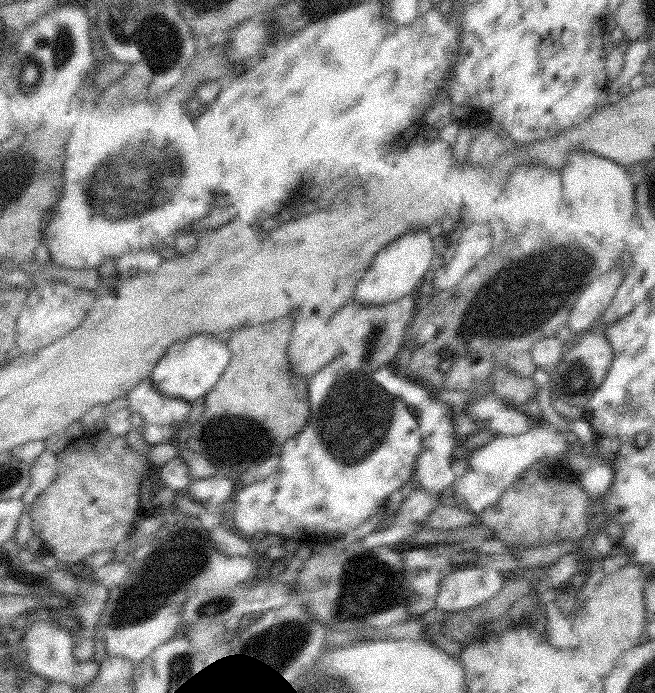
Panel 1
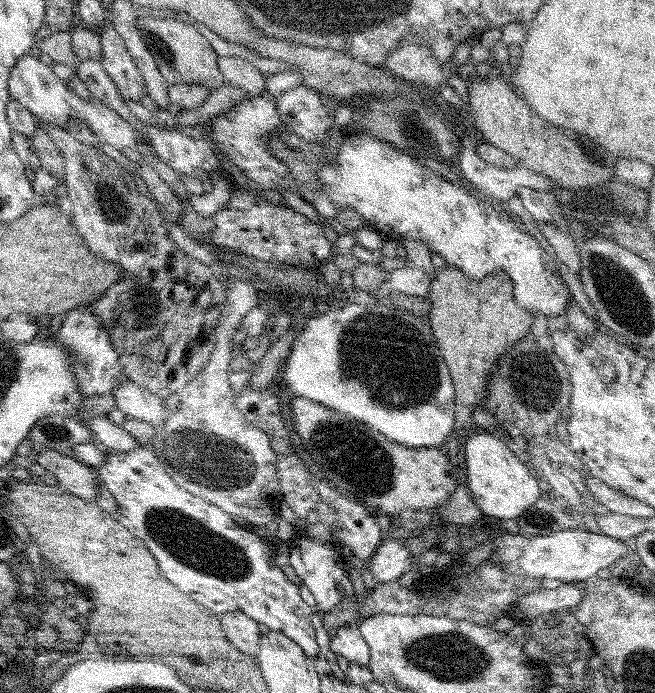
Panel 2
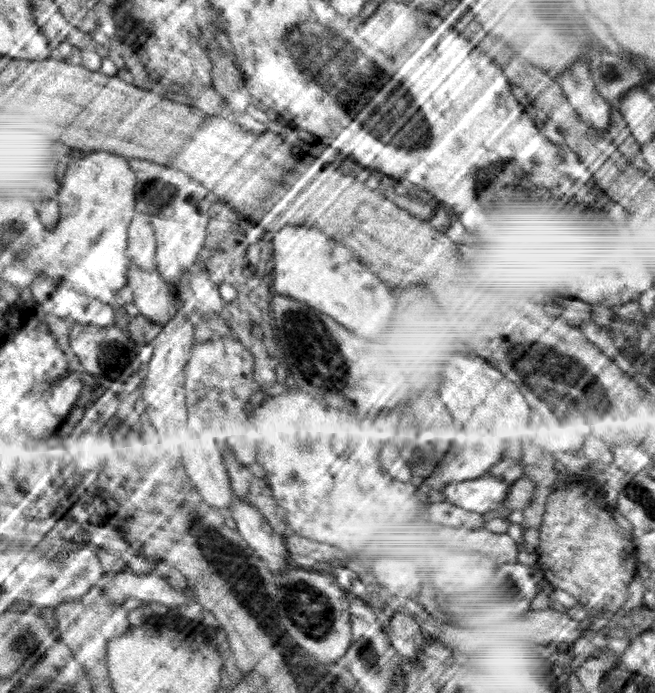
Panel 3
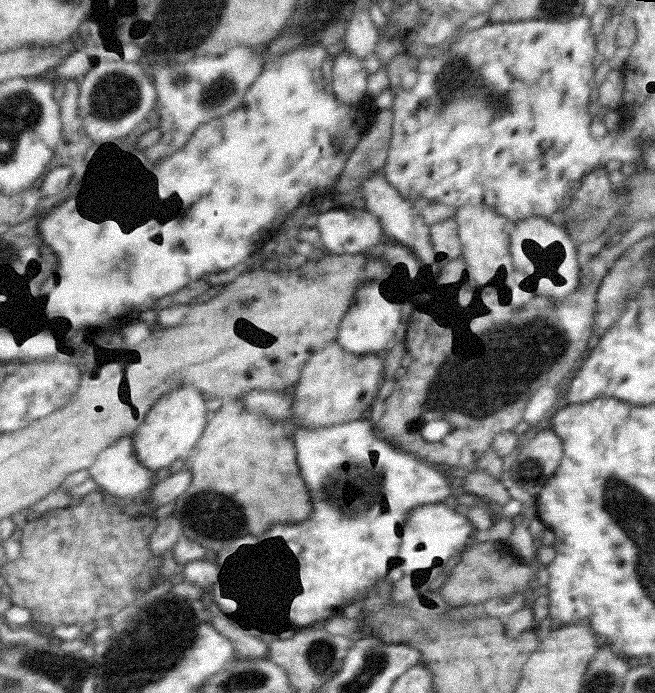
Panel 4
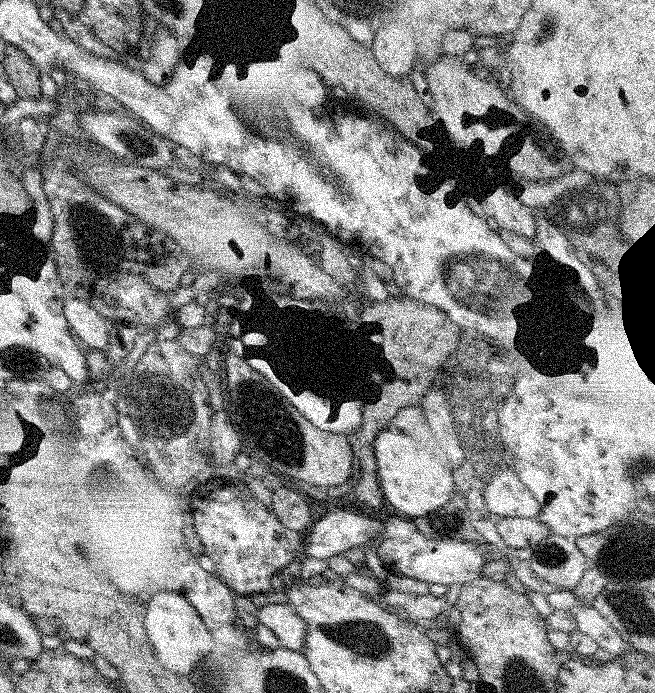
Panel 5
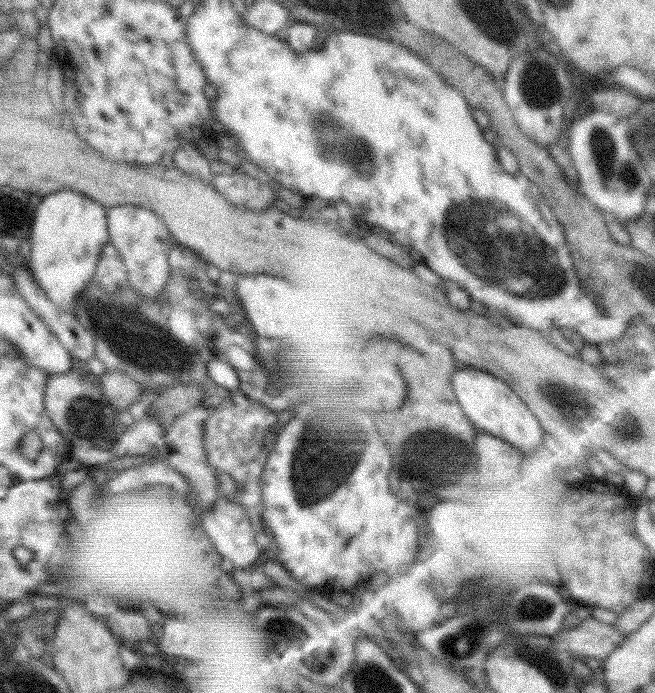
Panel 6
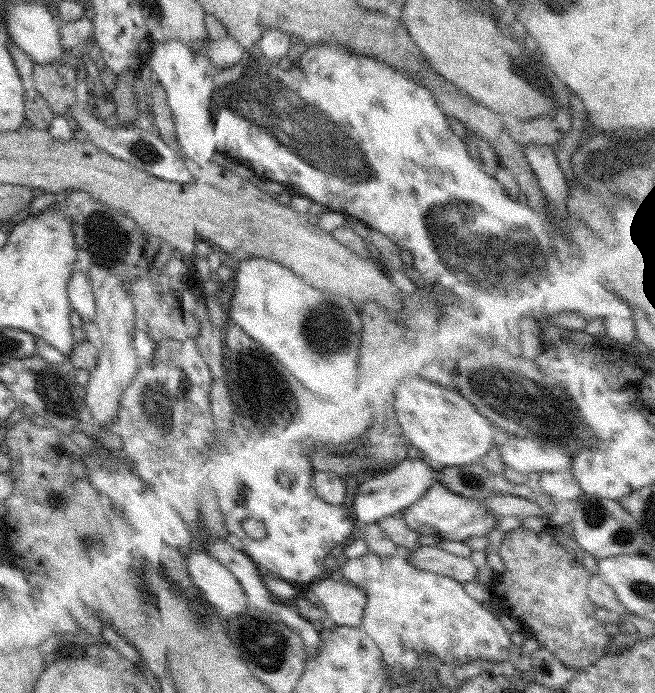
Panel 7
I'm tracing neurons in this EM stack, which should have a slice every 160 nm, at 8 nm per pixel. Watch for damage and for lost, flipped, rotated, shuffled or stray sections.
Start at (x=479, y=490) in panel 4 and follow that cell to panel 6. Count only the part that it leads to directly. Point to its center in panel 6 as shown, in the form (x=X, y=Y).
(x=183, y=399)

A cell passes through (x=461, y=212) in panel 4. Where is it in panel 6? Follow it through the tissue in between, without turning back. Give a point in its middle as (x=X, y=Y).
(x=142, y=238)

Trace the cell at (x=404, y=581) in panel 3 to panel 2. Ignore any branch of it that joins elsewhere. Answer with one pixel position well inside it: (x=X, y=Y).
(x=352, y=645)

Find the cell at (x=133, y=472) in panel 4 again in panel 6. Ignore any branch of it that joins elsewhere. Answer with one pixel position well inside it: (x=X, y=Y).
(x=498, y=460)

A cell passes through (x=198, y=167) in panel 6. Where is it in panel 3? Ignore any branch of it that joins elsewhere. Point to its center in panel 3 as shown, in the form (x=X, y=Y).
(x=227, y=80)

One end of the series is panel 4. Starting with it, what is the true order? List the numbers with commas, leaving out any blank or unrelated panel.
4, 1, 6, 3, 7, 5, 2

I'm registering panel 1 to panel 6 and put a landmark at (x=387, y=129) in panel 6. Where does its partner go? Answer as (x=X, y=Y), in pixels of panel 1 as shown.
(x=302, y=112)

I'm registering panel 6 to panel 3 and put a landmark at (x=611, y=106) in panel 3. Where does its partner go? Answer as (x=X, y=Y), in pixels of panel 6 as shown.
(x=569, y=140)

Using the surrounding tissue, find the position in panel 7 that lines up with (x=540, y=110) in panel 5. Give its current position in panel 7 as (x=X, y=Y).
(x=559, y=74)

